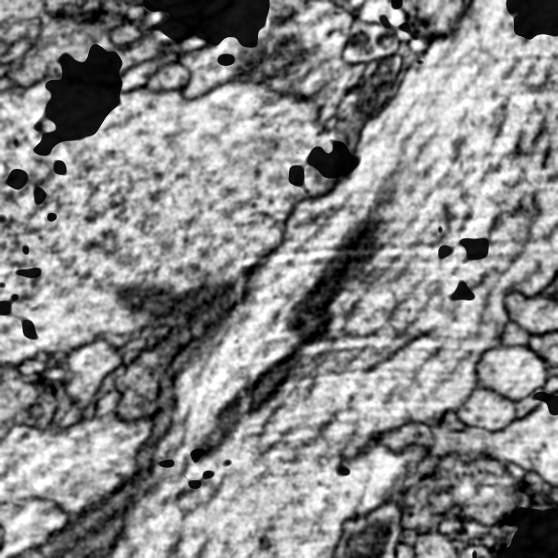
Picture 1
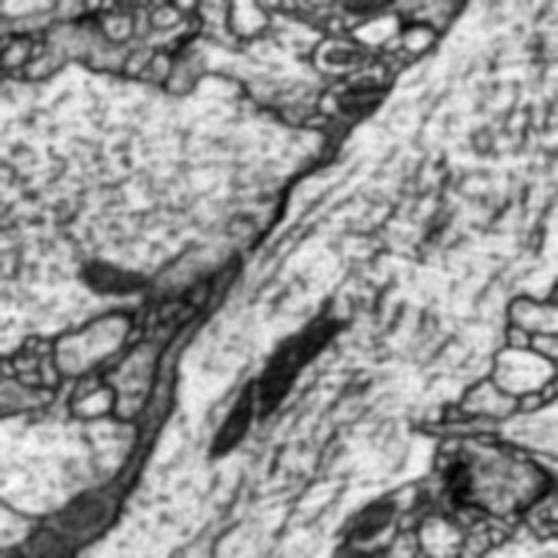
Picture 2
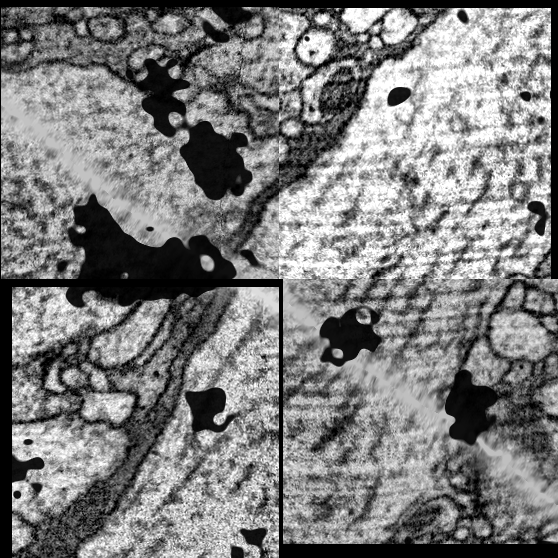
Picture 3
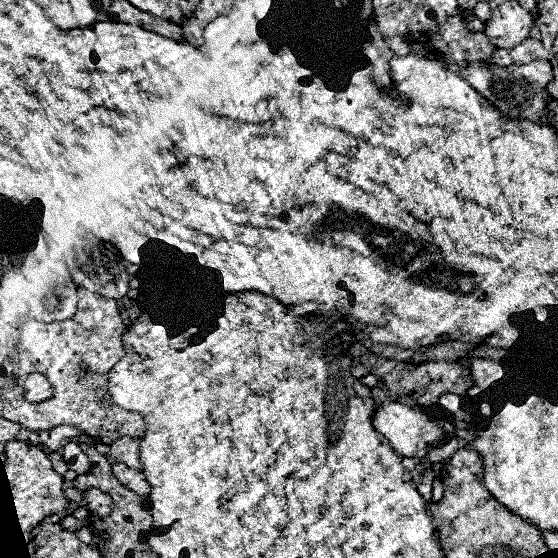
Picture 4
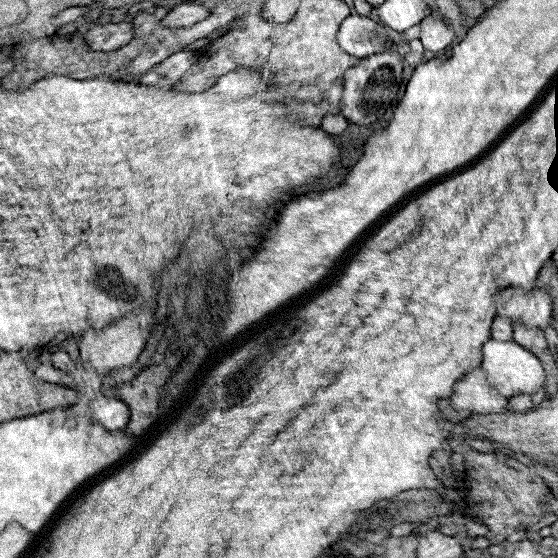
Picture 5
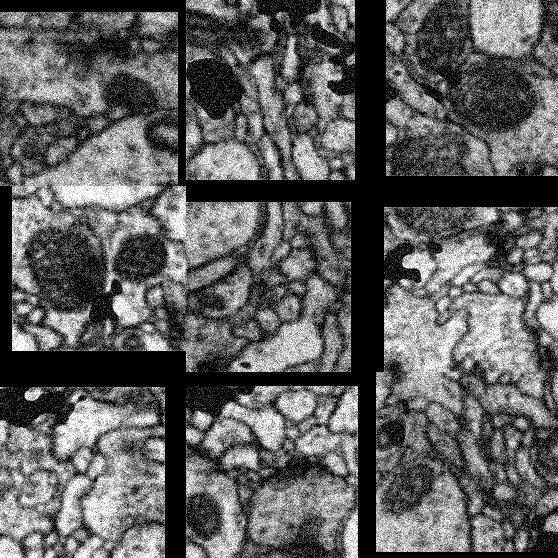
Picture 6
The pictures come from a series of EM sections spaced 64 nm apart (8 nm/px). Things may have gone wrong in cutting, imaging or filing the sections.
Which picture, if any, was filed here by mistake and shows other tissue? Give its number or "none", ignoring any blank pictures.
6

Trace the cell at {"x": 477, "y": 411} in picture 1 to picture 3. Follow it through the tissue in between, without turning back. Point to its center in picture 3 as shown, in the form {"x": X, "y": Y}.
{"x": 482, "y": 369}

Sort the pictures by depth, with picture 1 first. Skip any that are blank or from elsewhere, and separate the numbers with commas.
1, 4, 2, 5, 3

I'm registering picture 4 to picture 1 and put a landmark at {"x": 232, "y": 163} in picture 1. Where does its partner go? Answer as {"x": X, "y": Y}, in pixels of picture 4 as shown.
{"x": 203, "y": 361}

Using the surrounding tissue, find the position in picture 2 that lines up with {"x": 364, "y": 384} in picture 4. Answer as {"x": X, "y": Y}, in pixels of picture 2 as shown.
{"x": 149, "y": 319}

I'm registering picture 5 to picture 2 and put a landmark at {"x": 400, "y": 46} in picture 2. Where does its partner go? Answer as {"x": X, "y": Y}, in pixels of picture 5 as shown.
{"x": 418, "y": 38}

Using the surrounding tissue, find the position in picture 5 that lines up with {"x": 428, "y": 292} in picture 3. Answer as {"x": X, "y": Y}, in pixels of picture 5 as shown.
{"x": 422, "y": 300}

